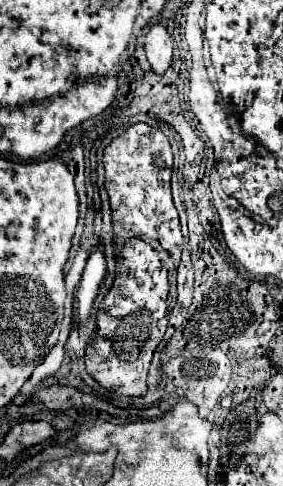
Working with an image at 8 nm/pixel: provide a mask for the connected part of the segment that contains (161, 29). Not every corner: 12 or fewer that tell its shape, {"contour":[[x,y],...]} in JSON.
{"contour":[[152,25],[144,41],[156,75],[172,65],[172,37]]}

